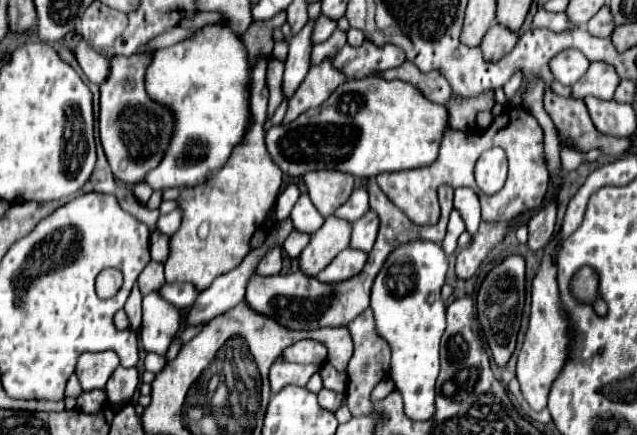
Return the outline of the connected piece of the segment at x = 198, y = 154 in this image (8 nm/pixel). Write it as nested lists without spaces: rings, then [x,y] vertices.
[[[225,24],[207,26],[191,40],[153,52],[153,62],[145,76],[147,92],[155,102],[171,106],[177,118],[171,148],[167,148],[159,168],[145,178],[153,190],[197,186],[227,162],[231,150],[245,136],[249,82],[247,50]]]

